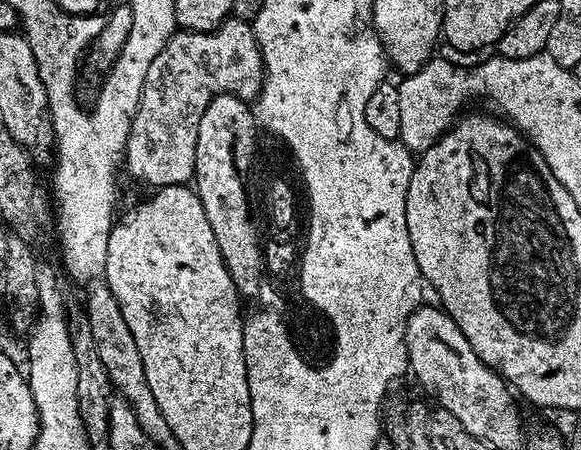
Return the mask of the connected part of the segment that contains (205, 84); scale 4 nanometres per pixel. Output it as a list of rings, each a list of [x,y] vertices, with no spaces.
[[[229,17],[222,23],[220,27],[216,27],[214,31],[185,31],[176,30],[171,36],[171,40],[165,45],[165,49],[161,49],[161,53],[157,53],[157,57],[153,57],[153,65],[149,65],[149,73],[145,73],[145,85],[141,89],[141,101],[137,113],[133,117],[133,125],[131,132],[127,138],[127,149],[125,152],[125,167],[131,170],[131,175],[135,179],[143,178],[145,182],[151,186],[151,189],[161,187],[178,187],[187,185],[195,178],[195,146],[197,145],[197,131],[201,125],[201,117],[205,113],[205,109],[209,105],[209,101],[216,95],[236,95],[239,99],[248,101],[254,100],[259,94],[259,90],[263,87],[263,54],[255,40],[255,32],[252,24],[246,19],[236,19]]]

